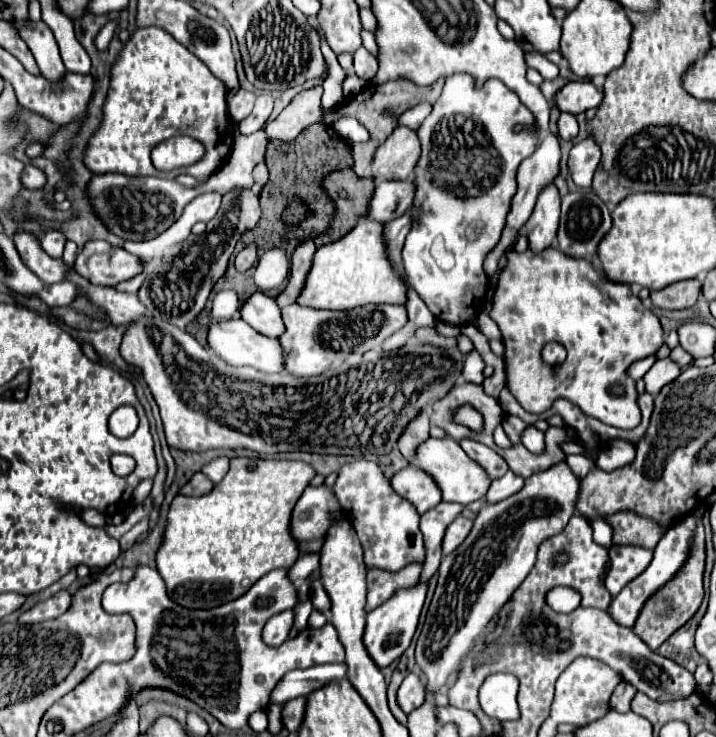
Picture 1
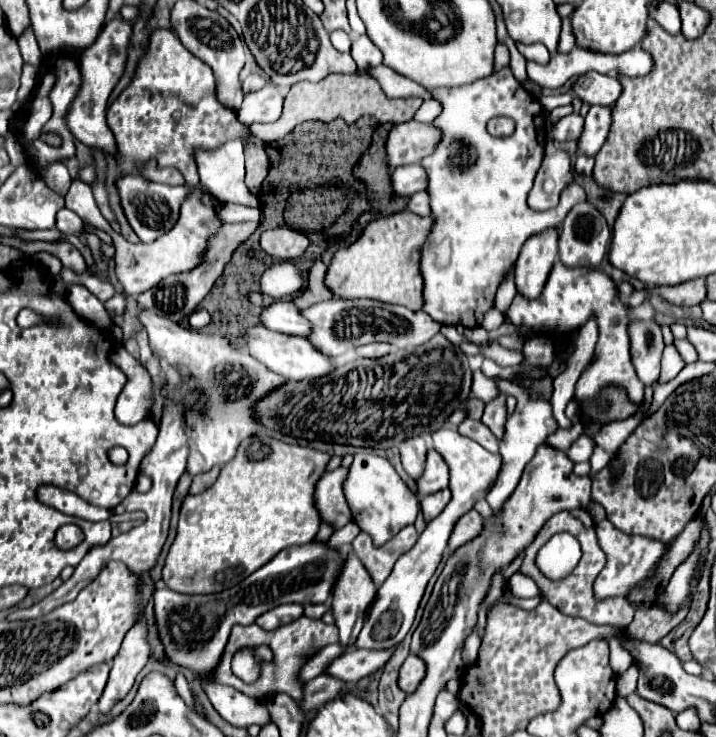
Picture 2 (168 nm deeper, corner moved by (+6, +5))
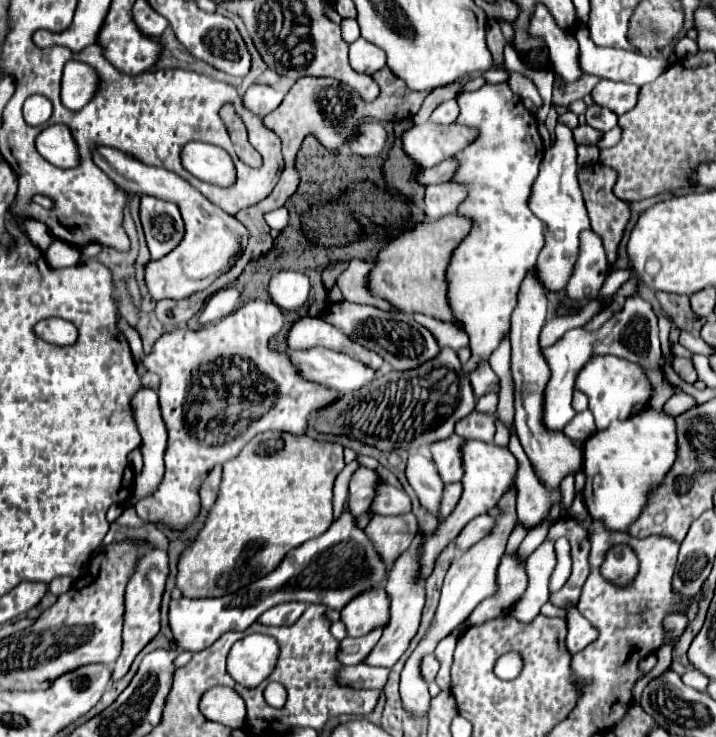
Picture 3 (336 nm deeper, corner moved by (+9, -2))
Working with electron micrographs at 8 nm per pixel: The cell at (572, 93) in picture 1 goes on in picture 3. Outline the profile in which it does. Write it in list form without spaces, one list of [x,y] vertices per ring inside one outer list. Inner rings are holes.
[[[600,80],[594,90],[592,90],[592,100],[598,106],[604,106],[612,110],[614,114],[626,114],[626,110],[634,108],[636,96],[638,96],[638,86],[634,84],[622,84],[622,82],[610,82],[610,80]]]

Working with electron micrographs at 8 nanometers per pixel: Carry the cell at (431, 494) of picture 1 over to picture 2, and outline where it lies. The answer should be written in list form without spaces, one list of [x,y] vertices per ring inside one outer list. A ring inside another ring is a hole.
[[[429,447],[425,473],[417,481],[419,493],[421,495],[431,495],[435,491],[445,489],[447,485],[449,485],[449,467],[445,467],[445,461],[441,459],[441,455],[437,455],[437,451],[433,451],[433,447]]]

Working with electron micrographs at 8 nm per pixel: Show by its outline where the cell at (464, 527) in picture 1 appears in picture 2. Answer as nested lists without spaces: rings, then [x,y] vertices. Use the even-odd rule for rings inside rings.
[[[469,511],[457,521],[449,539],[449,549],[455,551],[457,547],[463,547],[471,539],[475,539],[475,535],[481,535],[483,529],[485,529],[485,519],[477,511]]]

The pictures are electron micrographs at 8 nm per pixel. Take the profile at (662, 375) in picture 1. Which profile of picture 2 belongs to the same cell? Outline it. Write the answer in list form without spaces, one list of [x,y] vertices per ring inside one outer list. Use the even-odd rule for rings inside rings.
[[[673,345],[665,347],[663,359],[661,359],[661,379],[659,379],[659,381],[661,381],[661,383],[671,381],[683,367],[685,367],[685,361],[681,359],[679,351],[677,351]]]

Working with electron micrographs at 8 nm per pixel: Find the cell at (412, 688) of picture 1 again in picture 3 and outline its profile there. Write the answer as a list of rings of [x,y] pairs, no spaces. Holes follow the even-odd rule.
[[[428,654],[428,656],[424,656],[424,658],[422,658],[420,674],[422,674],[422,678],[424,678],[426,682],[432,682],[432,680],[436,678],[438,668],[440,668],[440,664],[438,664],[438,660],[434,658],[434,654]]]

